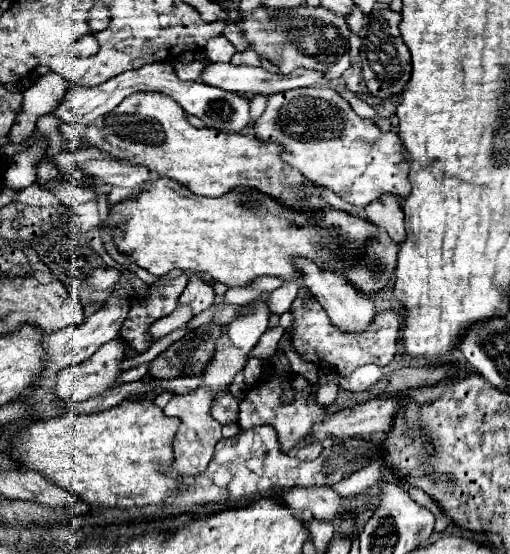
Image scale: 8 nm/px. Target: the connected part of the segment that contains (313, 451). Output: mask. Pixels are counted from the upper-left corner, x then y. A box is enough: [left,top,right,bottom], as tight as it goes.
[296,442,322,462]

